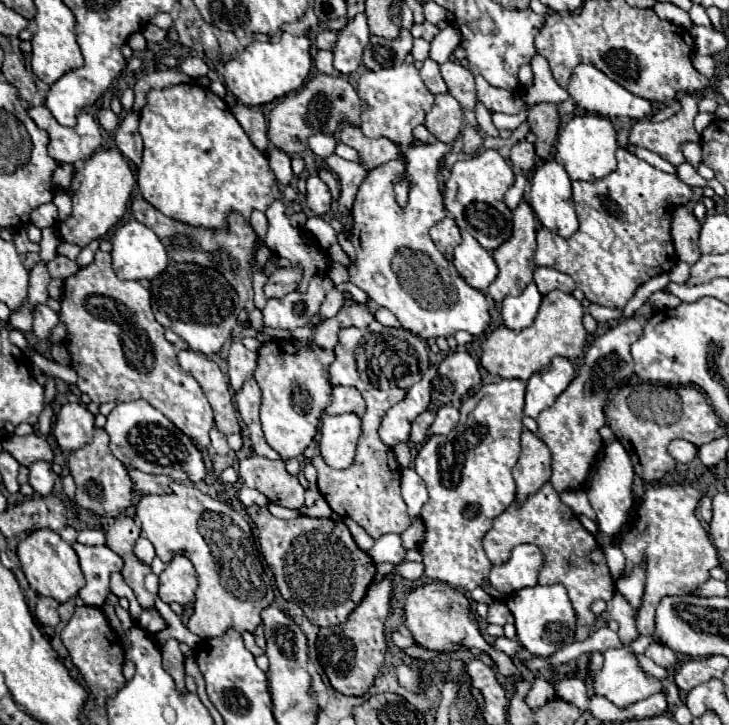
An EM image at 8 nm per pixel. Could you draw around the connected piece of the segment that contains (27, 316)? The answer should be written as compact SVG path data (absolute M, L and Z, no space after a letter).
M22 304L18 310L14 310L10 314L10 326L14 326L16 330L22 330L22 332L32 330L32 312L28 312L26 304Z

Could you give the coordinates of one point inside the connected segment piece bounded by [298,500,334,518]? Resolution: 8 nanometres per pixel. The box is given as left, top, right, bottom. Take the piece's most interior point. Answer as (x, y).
(319, 509)

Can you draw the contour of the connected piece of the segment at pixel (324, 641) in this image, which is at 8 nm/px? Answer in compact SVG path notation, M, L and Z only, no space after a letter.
M384 578L382 582L374 584L368 590L368 596L360 602L360 606L356 606L356 610L348 616L344 624L320 628L320 634L316 640L320 666L328 676L332 688L344 696L364 696L384 666L384 656L388 648L384 622L388 618L390 592L392 592L390 578Z

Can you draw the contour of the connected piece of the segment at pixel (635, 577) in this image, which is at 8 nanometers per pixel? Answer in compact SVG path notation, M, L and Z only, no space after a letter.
M638 564L630 570L628 576L616 580L616 590L628 598L628 604L632 606L634 614L638 614L640 604L642 604L642 594L644 594L644 580L646 580L646 564Z

